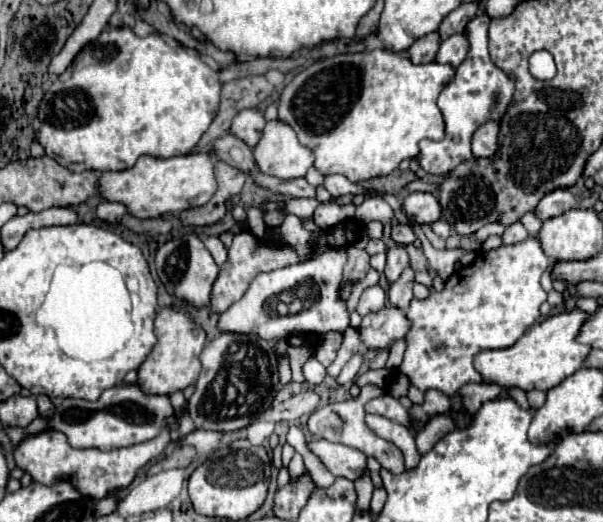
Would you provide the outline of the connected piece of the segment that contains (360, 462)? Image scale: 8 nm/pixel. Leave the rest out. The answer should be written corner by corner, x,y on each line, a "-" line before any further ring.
313,439
307,443
307,447
323,461
323,465
335,477
347,477
355,481
355,477
359,477
359,473
367,465
365,453
359,453
359,449
351,449
347,445
335,445
325,439

